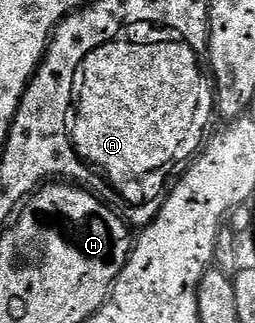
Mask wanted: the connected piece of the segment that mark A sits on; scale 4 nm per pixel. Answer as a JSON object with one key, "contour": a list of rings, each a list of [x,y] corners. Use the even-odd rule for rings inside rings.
{"contour":[[[179,40],[174,45],[152,47],[105,43],[88,53],[76,69],[68,120],[71,143],[79,158],[93,168],[98,167],[129,206],[145,202],[140,179],[173,161],[198,117],[202,75],[197,55],[195,48]]]}

